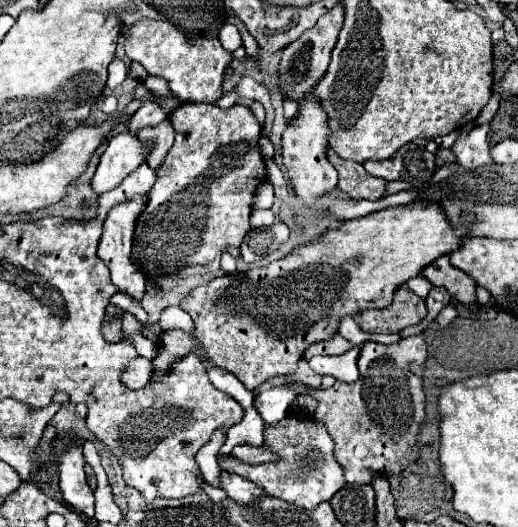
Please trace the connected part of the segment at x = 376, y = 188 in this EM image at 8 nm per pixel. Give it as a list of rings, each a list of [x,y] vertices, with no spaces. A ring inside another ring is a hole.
[[[328,147],[326,149],[326,157],[328,161],[336,167],[338,175],[340,175],[340,189],[352,197],[352,199],[370,199],[370,201],[376,201],[384,195],[386,191],[386,181],[382,179],[376,179],[372,177],[364,167],[362,163],[356,163],[356,161],[346,161],[342,157],[338,157],[336,153],[332,153],[332,149]]]

